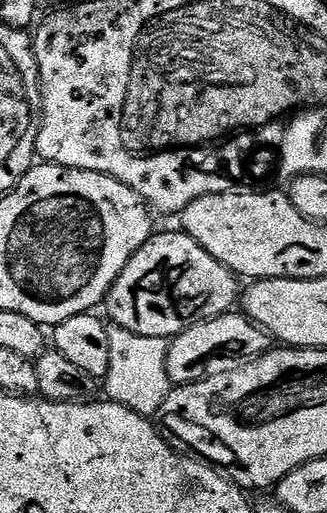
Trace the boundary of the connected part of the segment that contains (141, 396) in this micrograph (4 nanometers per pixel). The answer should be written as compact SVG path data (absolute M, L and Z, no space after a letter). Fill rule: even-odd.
M115 327L109 328L110 339L110 371L102 379L102 389L107 400L118 403L130 411L149 419L155 418L156 412L166 403L174 386L166 371L169 338L151 337L150 335L134 335L134 331L126 331Z

